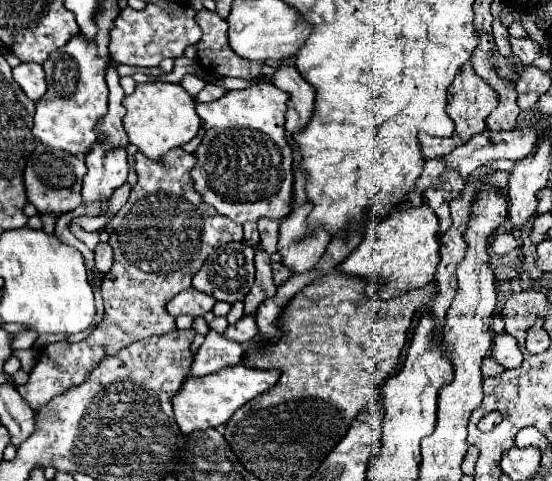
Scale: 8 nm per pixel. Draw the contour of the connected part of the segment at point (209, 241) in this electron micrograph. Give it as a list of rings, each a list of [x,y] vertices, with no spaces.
[[[173,148],[165,156],[165,164],[155,164],[137,152],[135,164],[137,184],[131,188],[127,204],[107,224],[115,260],[101,282],[105,320],[81,342],[71,344],[63,340],[43,348],[27,384],[17,388],[33,412],[39,412],[51,398],[63,394],[63,390],[85,382],[99,360],[115,356],[135,340],[175,330],[175,318],[167,314],[165,304],[177,292],[191,286],[193,274],[211,252],[227,242],[243,240],[243,226],[209,208],[195,190],[191,182],[191,170],[195,168],[193,154]]]

